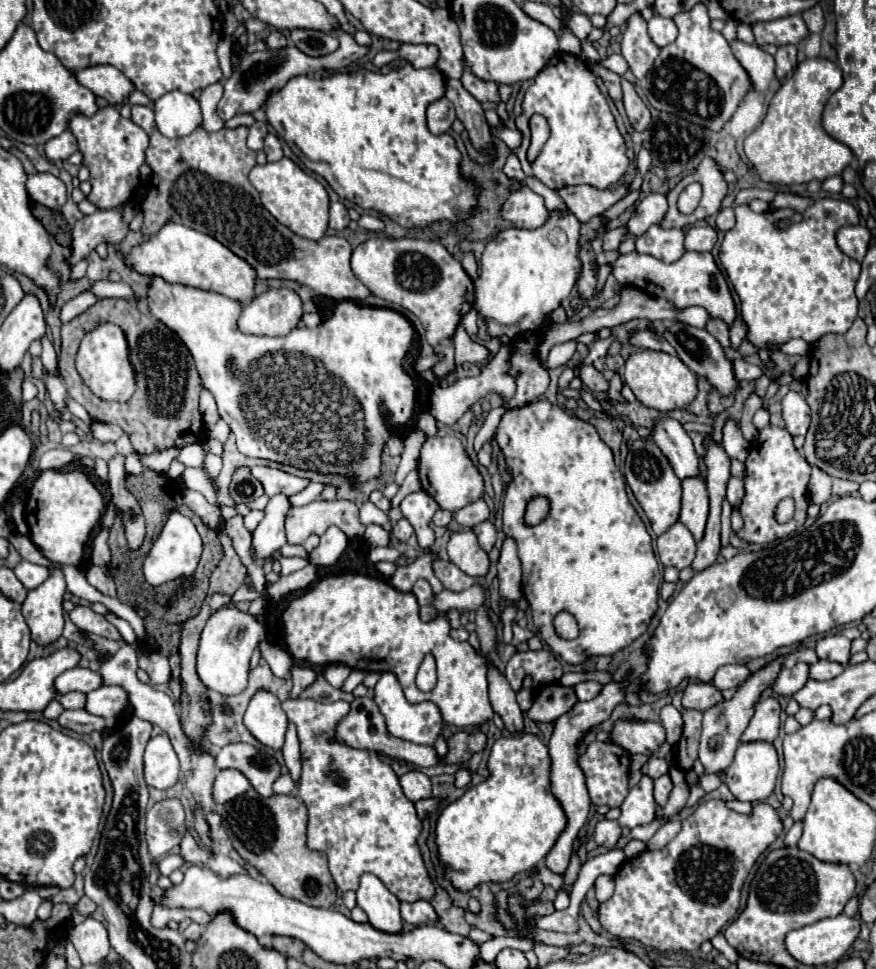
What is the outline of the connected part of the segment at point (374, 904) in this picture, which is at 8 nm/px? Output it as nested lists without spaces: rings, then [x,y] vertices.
[[[362,874],[360,886],[356,890],[358,906],[368,914],[368,922],[382,932],[400,932],[400,900],[384,886],[384,882],[374,874]]]

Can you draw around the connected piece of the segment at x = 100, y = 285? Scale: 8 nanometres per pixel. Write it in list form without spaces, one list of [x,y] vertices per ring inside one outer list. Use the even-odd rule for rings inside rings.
[[[98,280],[90,286],[90,290],[96,298],[128,298],[136,300],[132,288],[126,282],[112,282],[112,280]]]

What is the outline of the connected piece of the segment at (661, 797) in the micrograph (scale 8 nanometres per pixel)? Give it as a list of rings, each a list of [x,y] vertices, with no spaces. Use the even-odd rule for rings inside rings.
[[[668,774],[654,780],[654,800],[658,802],[658,806],[664,806],[668,802],[668,796],[670,796],[672,788],[674,788],[674,784],[672,784]]]

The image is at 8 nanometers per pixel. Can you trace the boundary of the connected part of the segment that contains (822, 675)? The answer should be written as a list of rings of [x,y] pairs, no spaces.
[[[818,660],[816,664],[810,666],[810,678],[812,680],[832,680],[840,672],[844,672],[844,666],[830,662],[830,660]]]

